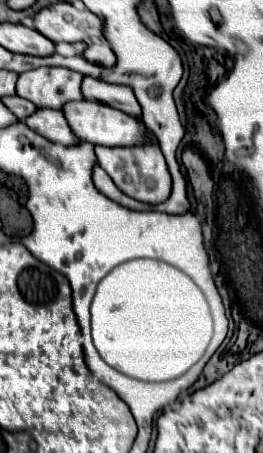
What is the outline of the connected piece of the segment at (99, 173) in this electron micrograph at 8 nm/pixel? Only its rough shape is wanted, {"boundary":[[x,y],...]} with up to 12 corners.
{"boundary":[[99,166],[93,182],[107,198],[133,210],[147,210],[147,204],[125,196]]}

